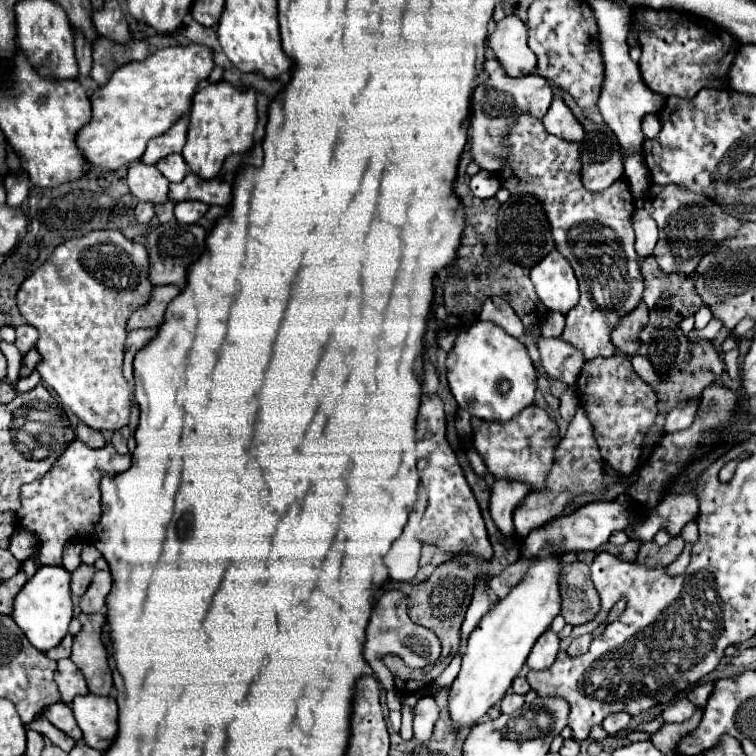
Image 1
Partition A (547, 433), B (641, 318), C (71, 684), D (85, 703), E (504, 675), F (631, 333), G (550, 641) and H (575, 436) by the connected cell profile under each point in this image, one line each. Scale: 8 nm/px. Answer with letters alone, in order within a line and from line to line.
A
B F
C
D
E
G
H

